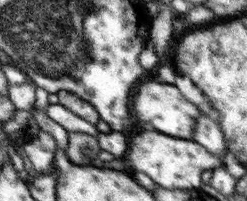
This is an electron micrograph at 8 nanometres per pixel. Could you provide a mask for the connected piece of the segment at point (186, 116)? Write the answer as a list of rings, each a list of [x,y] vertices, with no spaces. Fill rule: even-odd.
[[[155,79],[144,81],[138,91],[136,97],[132,101],[132,109],[138,121],[146,123],[149,127],[160,133],[171,135],[171,137],[193,140],[193,131],[198,119],[202,117],[202,112],[194,103],[190,103],[175,85],[166,83],[158,83]]]

